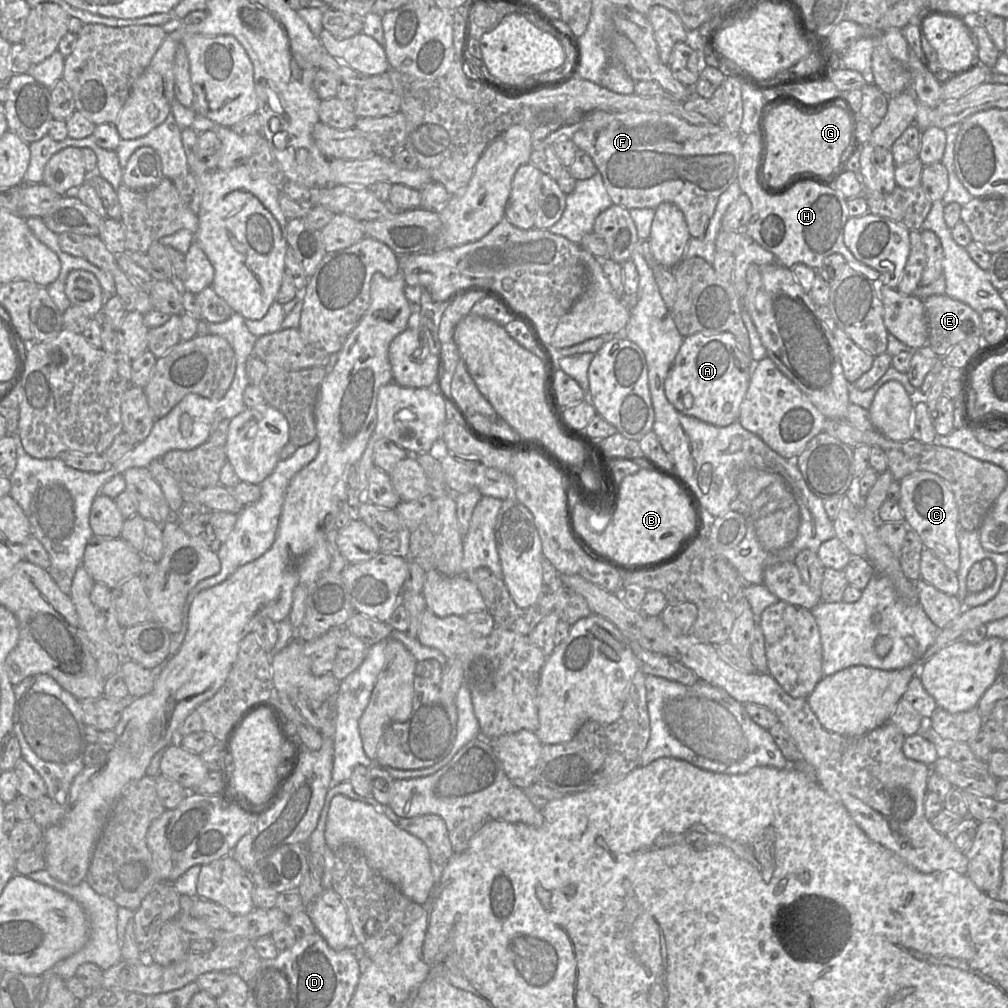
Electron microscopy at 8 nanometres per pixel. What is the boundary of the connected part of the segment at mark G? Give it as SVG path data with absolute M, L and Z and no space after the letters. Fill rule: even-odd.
M790 105L776 107L765 122L765 175L774 178L771 180L773 185L787 186L807 172L826 175L839 170L853 150L856 128L855 115L837 107L815 114Z

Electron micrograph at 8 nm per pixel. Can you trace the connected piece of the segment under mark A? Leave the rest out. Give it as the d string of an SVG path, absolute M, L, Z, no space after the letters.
M729 332L696 333L684 337L664 381L665 396L684 415L714 426L728 426L738 420L755 363Z

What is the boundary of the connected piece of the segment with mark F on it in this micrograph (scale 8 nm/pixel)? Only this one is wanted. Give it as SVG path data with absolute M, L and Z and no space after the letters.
M595 110L584 116L580 129L571 136L571 140L578 150L592 158L613 205L653 210L663 203L677 207L684 215L691 236L684 257L701 257L713 263L723 216L730 205L743 195L737 183L741 161L740 137L733 136L722 125L692 125L666 114Z

